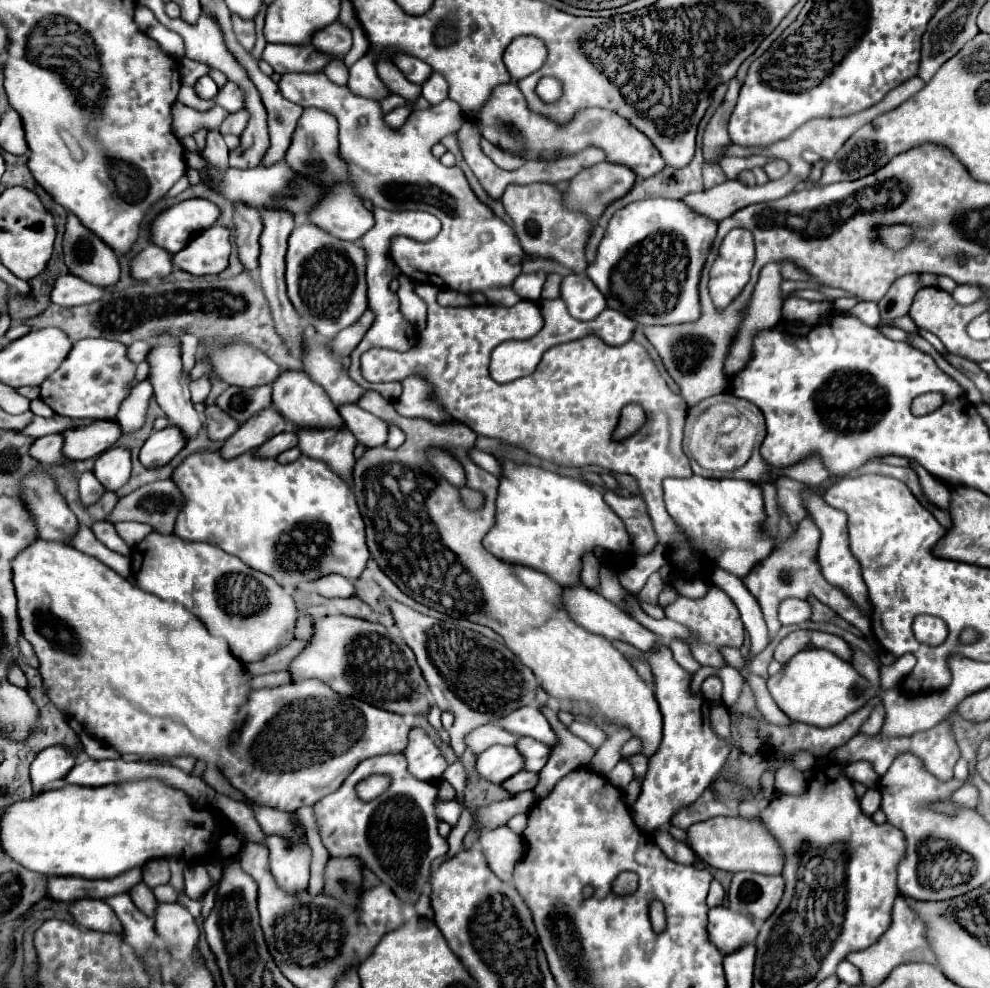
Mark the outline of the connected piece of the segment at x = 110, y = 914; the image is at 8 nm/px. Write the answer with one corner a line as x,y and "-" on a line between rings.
80,899
74,903
70,913
74,915
74,921
86,929
114,933
120,937
124,935
120,919
102,899

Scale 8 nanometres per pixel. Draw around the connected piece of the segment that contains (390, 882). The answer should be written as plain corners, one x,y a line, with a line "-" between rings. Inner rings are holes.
380,755
360,763
338,791
314,803
314,817
320,839
330,855
358,855
362,863
404,901
404,905
412,905
426,885
430,861
444,857
448,851
446,839
438,833
438,819
458,823
466,803
438,803
436,785
408,775
406,765
404,755
-
374,773
390,775
392,785
374,801
364,803
358,799
354,787
358,779
366,779

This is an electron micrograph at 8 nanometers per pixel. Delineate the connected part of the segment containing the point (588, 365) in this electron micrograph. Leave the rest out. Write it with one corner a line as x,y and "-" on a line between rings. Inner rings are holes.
416,285
416,295
428,305
428,325
420,333
420,341
406,353
392,351
392,349
368,349
362,355
362,375
370,383
388,383
388,381
404,381
410,375
424,375
424,381
430,383
432,395
436,403
456,421
466,423
478,435
502,439
510,445
522,447
528,453
552,461
560,467
584,467
584,465
598,465
606,471
628,473
636,479
642,499
646,501
648,515
652,519
654,531
658,541
668,547
670,563
678,567
684,575
698,575
704,573
706,555
694,551
690,537
676,525
676,521
668,515
664,507
664,491
662,481
668,477
692,477
692,469
688,457
682,451
682,429
688,415
686,401
676,395
666,381
660,377
652,357
646,349
636,343
628,341
620,347
608,347
598,337
588,335
576,341
568,341
562,345
554,345
552,349
544,351
540,365
532,375
516,379
512,383
496,383
490,373
490,353
492,349
507,340
524,340
540,333
544,327
544,317
540,307
534,301
518,301
514,307
492,307
492,305
470,305
470,307
442,307
436,301
436,287
434,285
-
626,403
638,403
646,415
646,423
626,437
624,441
614,441
612,435
618,427
620,413

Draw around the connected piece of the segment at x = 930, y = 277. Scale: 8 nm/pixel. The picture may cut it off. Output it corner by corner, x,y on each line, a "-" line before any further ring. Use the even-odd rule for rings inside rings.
929,273
908,274
896,279
896,283
890,287
890,291
878,301
880,315
886,321
892,321
896,317
902,317
910,311
912,299
918,289
922,287
940,287
944,291
952,291
956,283
947,276
938,276

